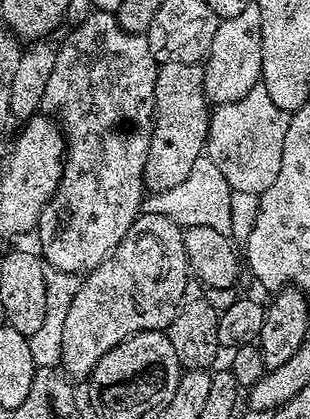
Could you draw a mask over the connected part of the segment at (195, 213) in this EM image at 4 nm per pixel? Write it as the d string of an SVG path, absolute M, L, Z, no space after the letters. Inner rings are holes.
M202 154L194 161L190 173L183 178L179 185L171 190L150 193L141 200L139 214L163 214L170 217L183 228L207 226L208 229L217 230L219 233L227 234L232 231L231 218L231 196L232 188L219 168L215 166L207 154Z

